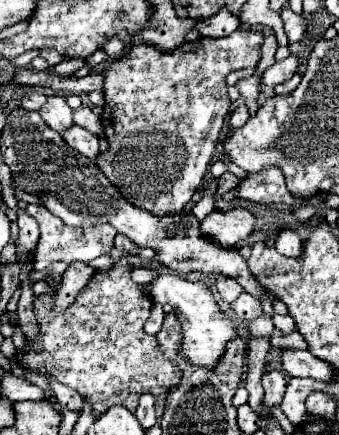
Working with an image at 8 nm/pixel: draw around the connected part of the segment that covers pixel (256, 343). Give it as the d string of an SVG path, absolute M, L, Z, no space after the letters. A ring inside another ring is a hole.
M250 334L248 342L246 342L246 356L248 356L248 372L246 372L246 390L250 392L250 400L248 404L252 406L254 412L258 412L262 416L262 398L264 398L264 390L262 390L262 374L266 372L266 354L270 350L270 338L256 338Z

